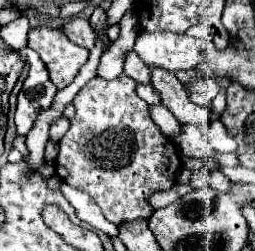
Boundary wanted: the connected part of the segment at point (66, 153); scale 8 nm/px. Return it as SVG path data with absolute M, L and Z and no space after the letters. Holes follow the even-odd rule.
M124 73L112 81L94 77L78 91L78 95L74 97L74 105L76 115L72 117L72 125L68 133L60 139L60 153L54 165L56 175L62 181L86 191L100 205L104 217L114 225L122 225L124 221L134 221L138 217L150 217L152 209L146 199L154 191L164 191L172 187L178 169L182 169L182 161L176 145L152 121L150 105L136 95L136 83ZM96 139L102 145L100 157L96 157L96 151L92 151Z

